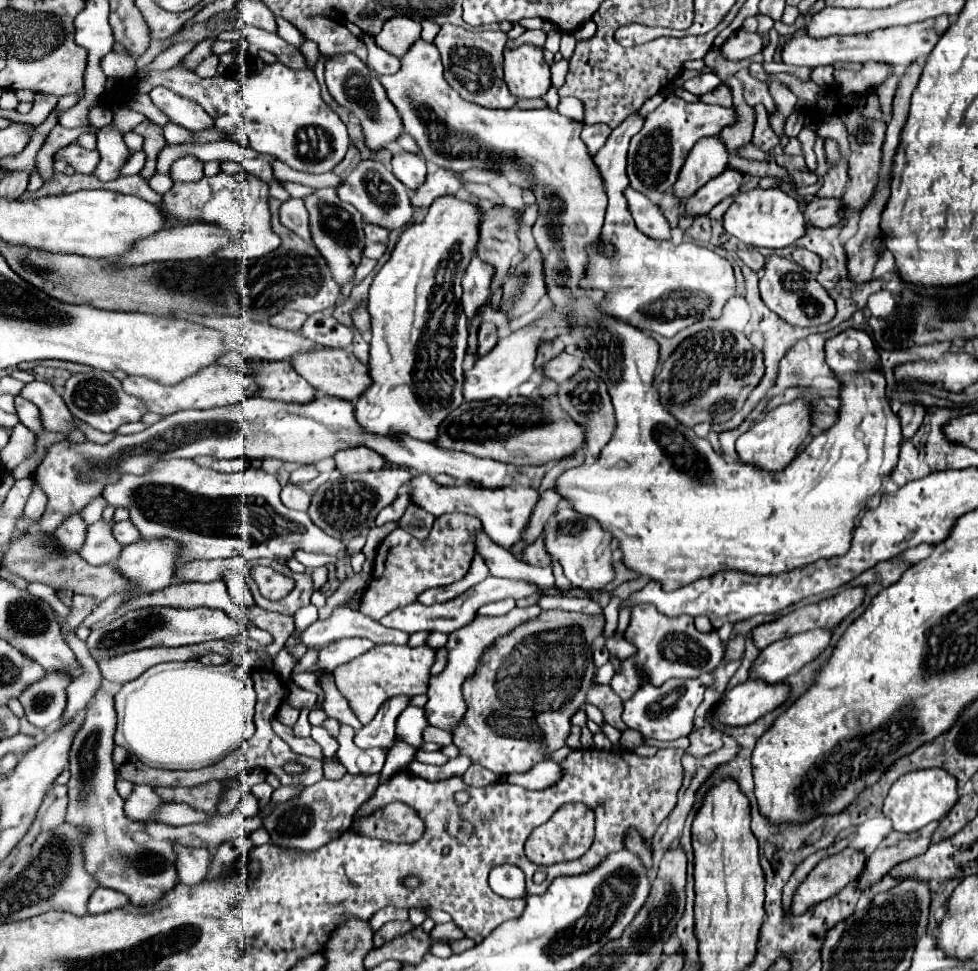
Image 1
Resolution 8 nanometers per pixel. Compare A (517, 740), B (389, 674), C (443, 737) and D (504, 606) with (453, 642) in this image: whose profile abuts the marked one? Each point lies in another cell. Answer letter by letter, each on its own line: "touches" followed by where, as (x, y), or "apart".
A: touches (480, 665)
B: touches (427, 684)
C: touches (440, 728)
D: touches (496, 615)

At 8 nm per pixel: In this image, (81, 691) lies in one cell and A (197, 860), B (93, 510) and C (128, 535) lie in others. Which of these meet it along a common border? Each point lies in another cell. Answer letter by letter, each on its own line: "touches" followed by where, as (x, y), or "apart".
A: apart
B: apart
C: apart

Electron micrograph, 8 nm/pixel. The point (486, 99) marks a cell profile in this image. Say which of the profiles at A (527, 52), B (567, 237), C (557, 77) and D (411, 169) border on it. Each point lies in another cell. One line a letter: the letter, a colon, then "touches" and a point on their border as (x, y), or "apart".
A: touches (504, 77)
B: touches (457, 92)
C: apart
D: apart

